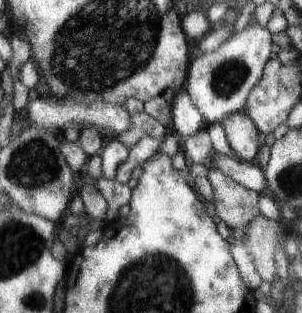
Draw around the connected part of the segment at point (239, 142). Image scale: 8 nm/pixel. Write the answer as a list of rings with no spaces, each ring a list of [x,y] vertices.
[[[244,110],[234,112],[226,116],[220,125],[226,132],[236,158],[245,162],[253,162],[263,139],[261,132],[257,130],[255,123],[247,116],[247,113]]]

